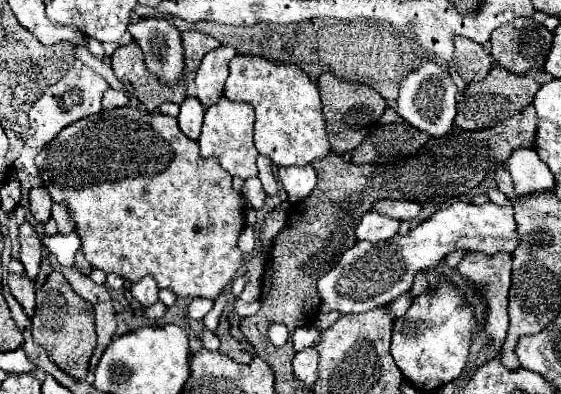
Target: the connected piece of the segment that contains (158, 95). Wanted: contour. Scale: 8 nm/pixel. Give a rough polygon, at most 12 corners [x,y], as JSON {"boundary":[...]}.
{"boundary":[[136,42],[112,54],[112,70],[146,110],[186,98],[180,84],[160,82]]}

